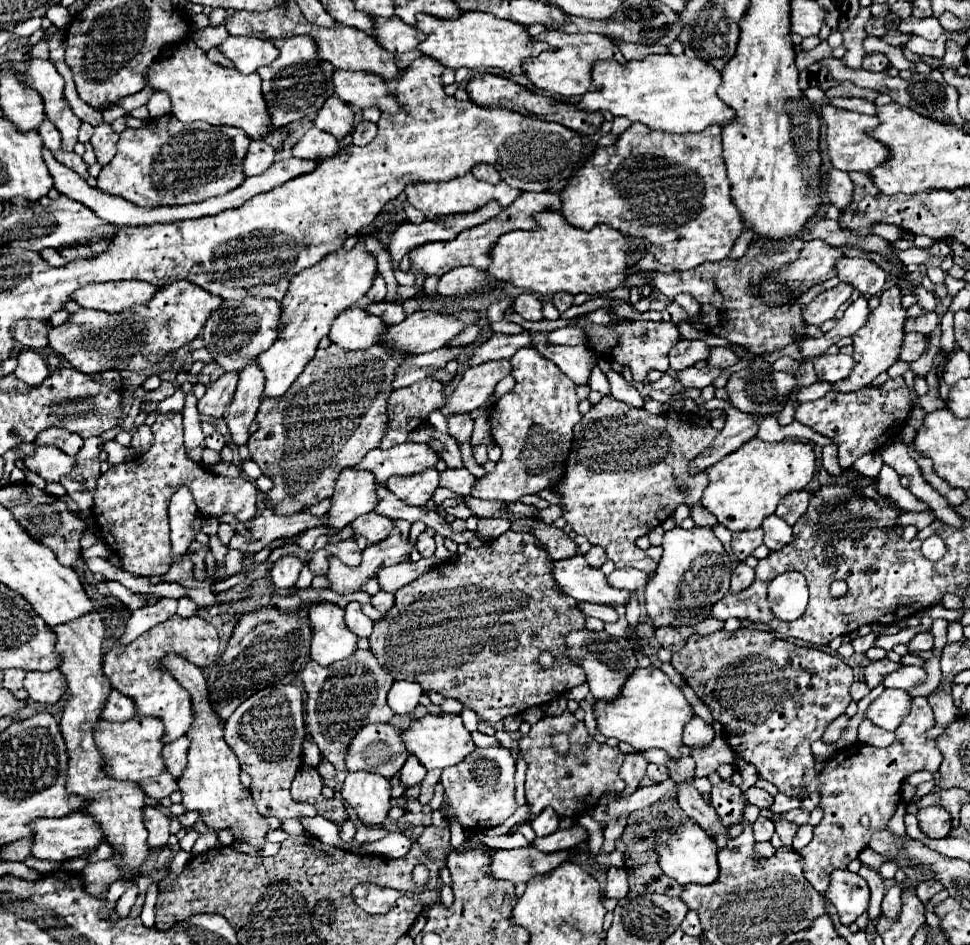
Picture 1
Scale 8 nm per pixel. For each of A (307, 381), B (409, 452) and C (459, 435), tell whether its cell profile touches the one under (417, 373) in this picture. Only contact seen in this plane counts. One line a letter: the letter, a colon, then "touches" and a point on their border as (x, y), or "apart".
A: touches (394, 373)
B: apart
C: apart

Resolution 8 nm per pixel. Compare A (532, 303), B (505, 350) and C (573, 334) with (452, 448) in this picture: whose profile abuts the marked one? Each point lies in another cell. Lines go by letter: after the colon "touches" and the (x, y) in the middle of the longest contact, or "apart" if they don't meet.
A: apart
B: apart
C: apart

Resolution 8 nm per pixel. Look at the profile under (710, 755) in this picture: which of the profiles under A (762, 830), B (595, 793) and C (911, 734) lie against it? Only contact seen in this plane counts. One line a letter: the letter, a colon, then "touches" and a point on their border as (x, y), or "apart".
A: apart
B: apart
C: touches (724, 736)

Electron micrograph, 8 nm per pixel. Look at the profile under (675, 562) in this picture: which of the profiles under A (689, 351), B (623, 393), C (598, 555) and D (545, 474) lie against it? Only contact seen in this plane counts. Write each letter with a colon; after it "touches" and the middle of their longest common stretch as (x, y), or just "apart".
A: apart
B: apart
C: apart
D: apart

